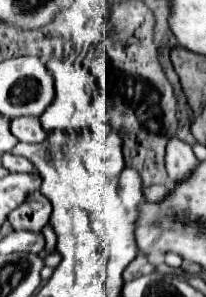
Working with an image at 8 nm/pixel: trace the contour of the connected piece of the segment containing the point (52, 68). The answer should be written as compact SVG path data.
M54 57L46 63L50 75L54 77L56 97L52 105L44 111L40 119L46 119L46 133L64 131L64 133L82 133L84 131L84 89L92 75L74 65L72 61L62 61Z

